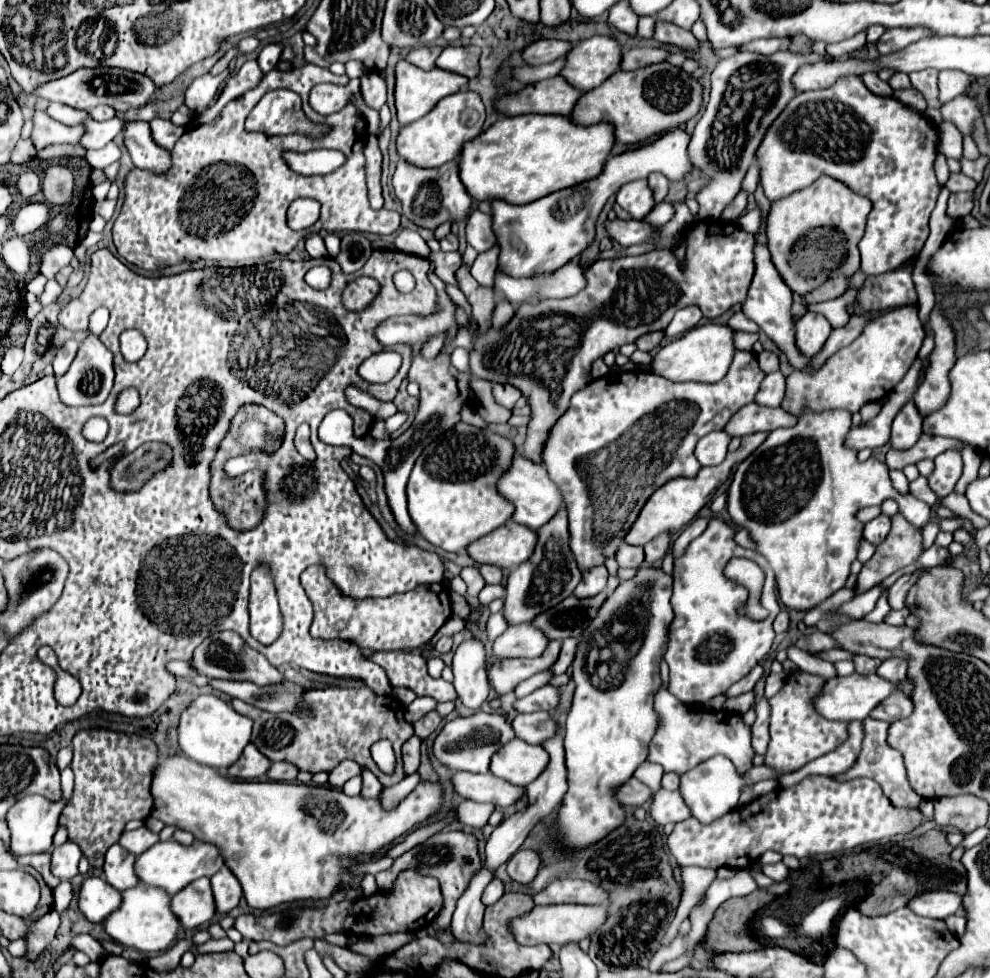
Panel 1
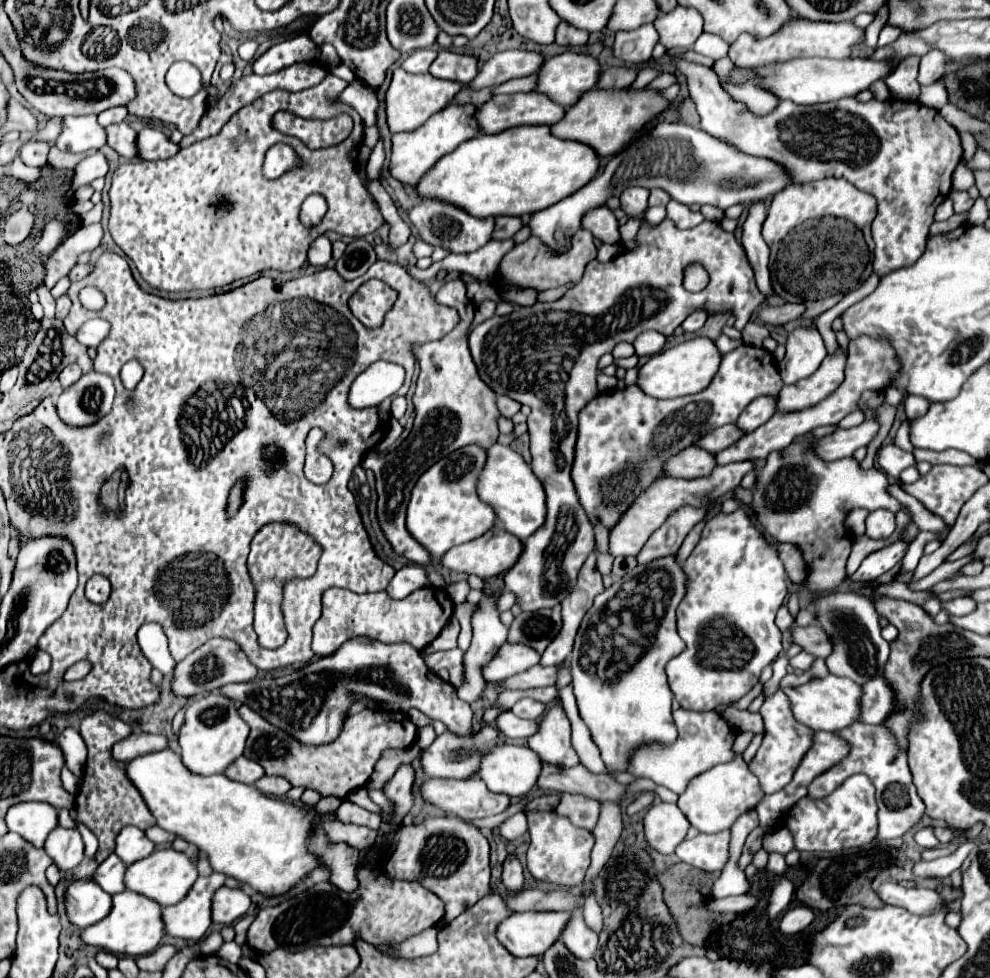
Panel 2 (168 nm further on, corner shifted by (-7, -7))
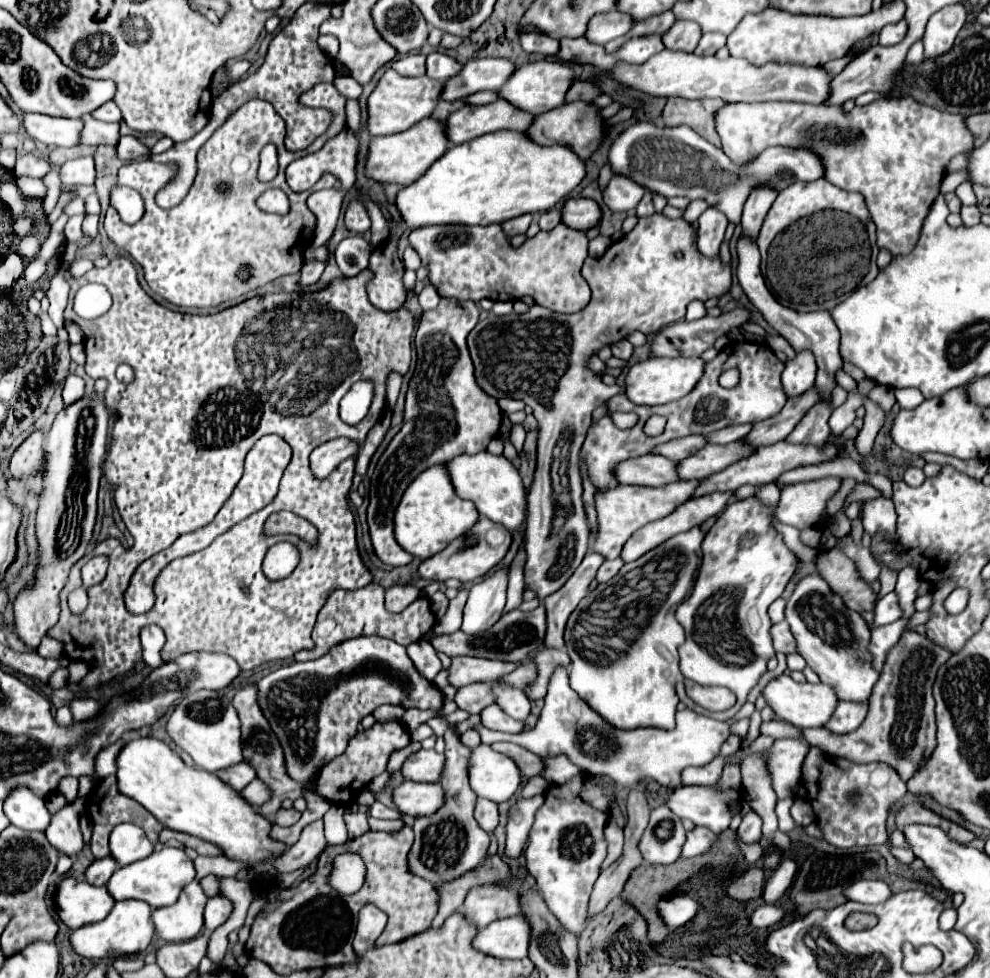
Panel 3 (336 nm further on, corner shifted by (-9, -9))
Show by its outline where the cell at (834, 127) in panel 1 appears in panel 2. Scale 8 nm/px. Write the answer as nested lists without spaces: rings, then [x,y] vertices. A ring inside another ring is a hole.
[[[669,49],[667,55],[675,61],[677,69],[687,77],[689,93],[699,111],[703,131],[707,131],[717,139],[727,139],[747,155],[775,161],[785,169],[787,177],[791,177],[791,183],[803,185],[825,177],[843,177],[857,189],[873,195],[877,199],[877,217],[873,221],[871,235],[875,241],[873,273],[877,277],[885,277],[887,273],[913,265],[923,255],[929,237],[929,227],[935,217],[935,209],[951,193],[951,173],[963,155],[957,129],[947,121],[943,121],[943,117],[939,117],[939,111],[899,99],[895,101],[873,99],[861,103],[857,101],[857,97],[843,97],[839,101],[819,103],[809,107],[795,105],[791,101],[781,101],[775,113],[769,113],[765,117],[755,117],[747,113],[743,105],[735,103],[721,89],[719,79],[711,67],[685,61],[681,55],[687,51],[689,49]]]

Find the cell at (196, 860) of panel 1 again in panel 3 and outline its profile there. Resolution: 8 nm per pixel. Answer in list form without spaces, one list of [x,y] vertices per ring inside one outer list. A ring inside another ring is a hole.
[[[163,847],[161,851],[151,853],[147,859],[119,867],[111,875],[111,879],[107,883],[107,891],[111,893],[111,897],[115,901],[137,899],[137,901],[145,901],[153,909],[157,909],[157,907],[165,907],[165,905],[173,905],[177,901],[177,895],[183,891],[183,887],[187,883],[191,883],[193,879],[195,879],[193,861],[181,849]]]

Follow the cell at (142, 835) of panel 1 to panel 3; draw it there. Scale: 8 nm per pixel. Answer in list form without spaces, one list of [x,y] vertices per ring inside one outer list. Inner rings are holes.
[[[121,823],[111,831],[109,849],[117,865],[129,865],[153,853],[153,843],[147,839],[141,827],[133,823]]]

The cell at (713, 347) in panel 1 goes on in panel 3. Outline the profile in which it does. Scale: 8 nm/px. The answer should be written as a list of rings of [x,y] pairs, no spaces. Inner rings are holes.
[[[649,357],[645,361],[635,363],[625,377],[625,395],[635,405],[665,405],[685,397],[703,375],[703,359],[699,357]]]

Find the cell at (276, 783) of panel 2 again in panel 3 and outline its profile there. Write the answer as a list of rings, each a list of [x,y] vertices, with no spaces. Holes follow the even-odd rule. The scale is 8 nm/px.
[[[253,779],[243,789],[243,799],[249,799],[251,805],[259,807],[259,803],[265,803],[265,799],[267,799],[267,787],[263,783],[259,783],[259,779]]]

